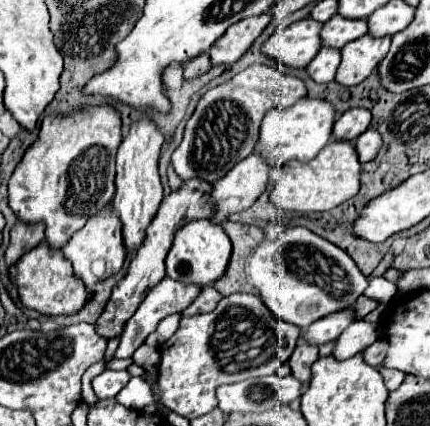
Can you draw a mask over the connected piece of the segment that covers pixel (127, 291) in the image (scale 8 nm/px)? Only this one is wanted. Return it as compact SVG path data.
M185 180L181 184L181 188L173 190L169 196L163 198L157 216L153 218L153 222L147 228L147 238L143 242L143 246L137 250L137 256L131 260L127 276L113 288L113 294L105 306L105 312L101 314L101 318L97 320L97 332L105 338L113 338L117 334L121 334L121 328L125 326L125 320L129 320L129 316L133 316L133 312L137 310L137 306L141 304L141 300L147 296L147 292L163 280L165 276L165 256L173 244L173 236L175 232L187 222L187 220L195 220L195 218L209 218L213 216L213 200L211 200L211 190L213 184L205 184L205 180Z

